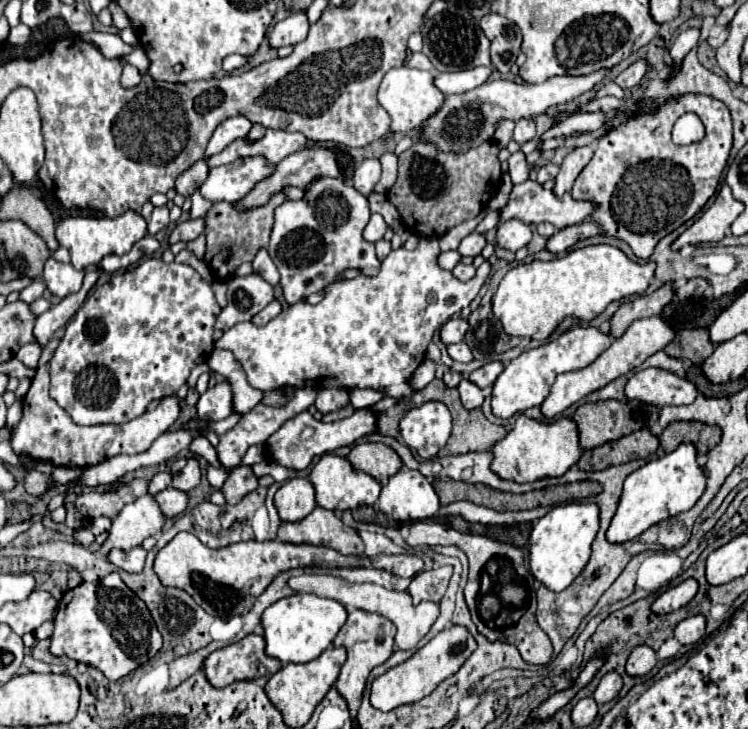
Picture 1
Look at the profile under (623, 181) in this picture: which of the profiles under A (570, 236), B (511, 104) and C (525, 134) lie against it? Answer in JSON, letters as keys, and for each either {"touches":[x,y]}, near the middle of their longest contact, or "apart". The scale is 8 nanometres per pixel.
{"A":{"touches":[597,224]},"B":"apart","C":"apart"}

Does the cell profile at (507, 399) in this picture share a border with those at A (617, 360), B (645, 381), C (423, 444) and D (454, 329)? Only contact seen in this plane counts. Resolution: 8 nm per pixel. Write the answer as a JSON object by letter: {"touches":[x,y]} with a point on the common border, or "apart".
{"A":{"touches":[574,369]},"B":"apart","C":"apart","D":"apart"}

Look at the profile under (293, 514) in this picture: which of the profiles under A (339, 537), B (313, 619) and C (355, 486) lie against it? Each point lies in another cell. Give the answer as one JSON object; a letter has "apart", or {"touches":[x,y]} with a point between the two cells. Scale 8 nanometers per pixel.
{"A":{"touches":[300,519]},"B":"apart","C":{"touches":[313,488]}}

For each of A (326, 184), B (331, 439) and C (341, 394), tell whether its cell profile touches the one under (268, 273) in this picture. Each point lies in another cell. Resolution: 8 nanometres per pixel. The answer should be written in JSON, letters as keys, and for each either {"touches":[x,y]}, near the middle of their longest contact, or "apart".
{"A":{"touches":[274,265]},"B":"apart","C":"apart"}

